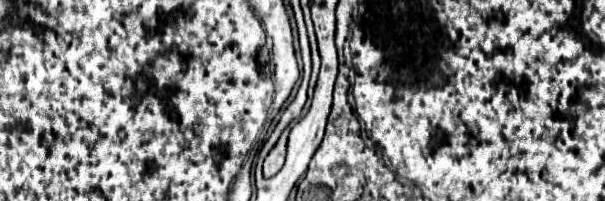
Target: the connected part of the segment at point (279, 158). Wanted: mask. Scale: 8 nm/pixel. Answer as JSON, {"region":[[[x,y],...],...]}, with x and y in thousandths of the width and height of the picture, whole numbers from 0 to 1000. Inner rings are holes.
{"region":[[[468,667],[461,687],[461,706],[455,716],[455,736],[445,756],[445,776],[438,786],[438,816],[435,816],[435,876],[438,886],[448,886],[464,846],[464,826],[471,806],[471,766],[474,766],[474,687]]]}

